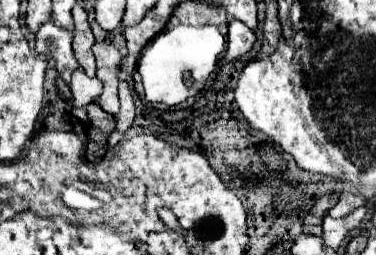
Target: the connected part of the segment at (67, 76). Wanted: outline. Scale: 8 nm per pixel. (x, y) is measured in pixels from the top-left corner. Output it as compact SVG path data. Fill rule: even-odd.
M47 20L37 32L37 46L35 46L37 54L55 60L55 68L67 84L71 80L71 74L79 68L71 50L71 42L73 42L71 32L65 32L63 28L57 28L51 24L51 20Z

